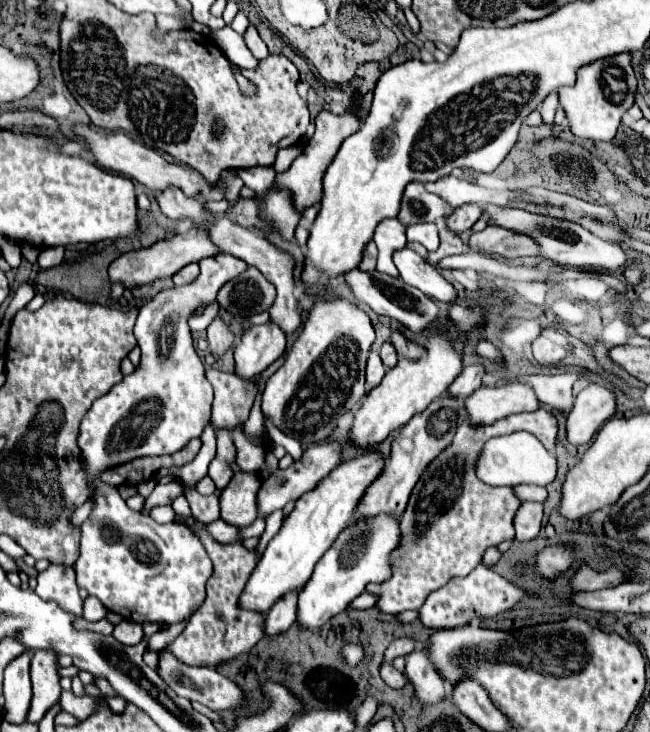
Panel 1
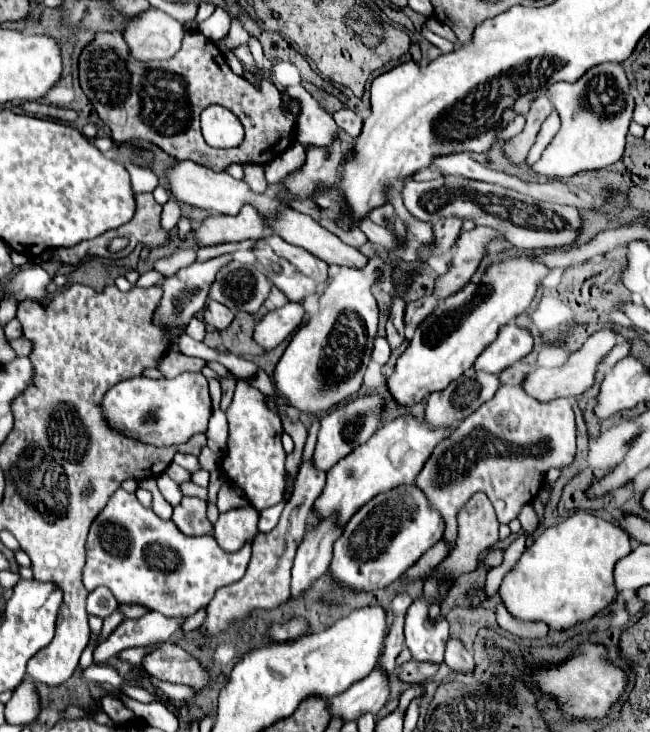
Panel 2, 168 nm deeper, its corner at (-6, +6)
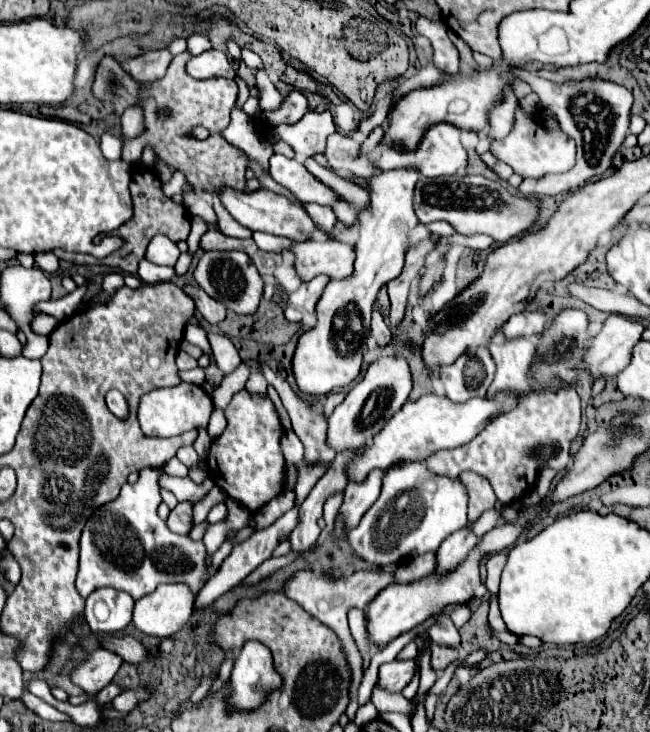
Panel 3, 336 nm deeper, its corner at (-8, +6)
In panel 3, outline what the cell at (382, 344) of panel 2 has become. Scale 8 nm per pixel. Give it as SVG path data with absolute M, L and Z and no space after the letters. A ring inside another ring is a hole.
M374 308L374 312L372 312L372 336L376 338L376 342L378 342L380 346L386 346L386 344L390 342L390 338L392 338L392 332L390 332L390 328L384 324L384 318L382 318L382 314L378 312L378 308Z

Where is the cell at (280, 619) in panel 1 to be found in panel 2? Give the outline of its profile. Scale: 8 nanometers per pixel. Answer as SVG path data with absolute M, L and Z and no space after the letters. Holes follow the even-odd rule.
M330 518L322 522L318 528L310 530L306 538L302 538L291 569L292 596L300 596L306 590L310 590L314 580L318 580L328 570L328 564L332 560L332 544L334 540L338 540L340 534L342 528L338 528Z

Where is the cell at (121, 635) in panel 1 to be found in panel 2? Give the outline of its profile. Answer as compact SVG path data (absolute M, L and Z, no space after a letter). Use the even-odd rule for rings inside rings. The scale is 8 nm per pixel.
M148 612L138 620L124 620L104 642L94 650L94 664L106 662L106 658L116 656L130 646L146 646L154 642L170 640L184 620L164 618L158 612Z

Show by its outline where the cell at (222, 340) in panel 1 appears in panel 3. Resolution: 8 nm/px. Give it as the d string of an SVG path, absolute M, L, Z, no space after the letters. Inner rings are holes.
M186 284L182 288L196 304L196 310L204 316L204 320L208 320L210 324L220 324L224 318L226 318L226 308L216 302L214 298L210 298L208 294L204 294L204 290L200 290L200 286L192 286L192 284Z

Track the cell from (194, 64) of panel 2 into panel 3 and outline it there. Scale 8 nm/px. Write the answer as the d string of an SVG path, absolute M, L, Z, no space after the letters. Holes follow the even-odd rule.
M188 52L178 54L170 62L168 72L162 80L158 80L150 86L140 86L134 78L130 78L130 74L124 72L122 64L118 64L112 56L106 56L96 70L96 80L92 86L94 96L102 102L112 100L116 114L122 114L130 104L140 104L144 108L146 132L134 140L124 142L124 148L122 148L124 162L130 162L130 164L138 162L142 148L146 144L150 144L158 152L160 160L164 160L168 166L174 166L176 170L182 170L186 174L186 180L194 190L204 190L206 194L212 196L212 204L214 204L214 210L218 214L218 228L222 234L236 236L236 238L250 238L252 230L240 226L224 210L224 206L216 194L216 190L222 186L228 186L228 188L234 188L240 192L246 190L246 178L244 178L246 158L242 156L242 152L236 146L228 144L220 136L220 132L230 122L230 112L232 112L236 98L238 98L238 86L234 80L226 80L226 78L210 78L210 80L190 78L184 70L188 60L190 60ZM192 126L208 128L210 138L206 138L206 140L184 138L184 134Z

